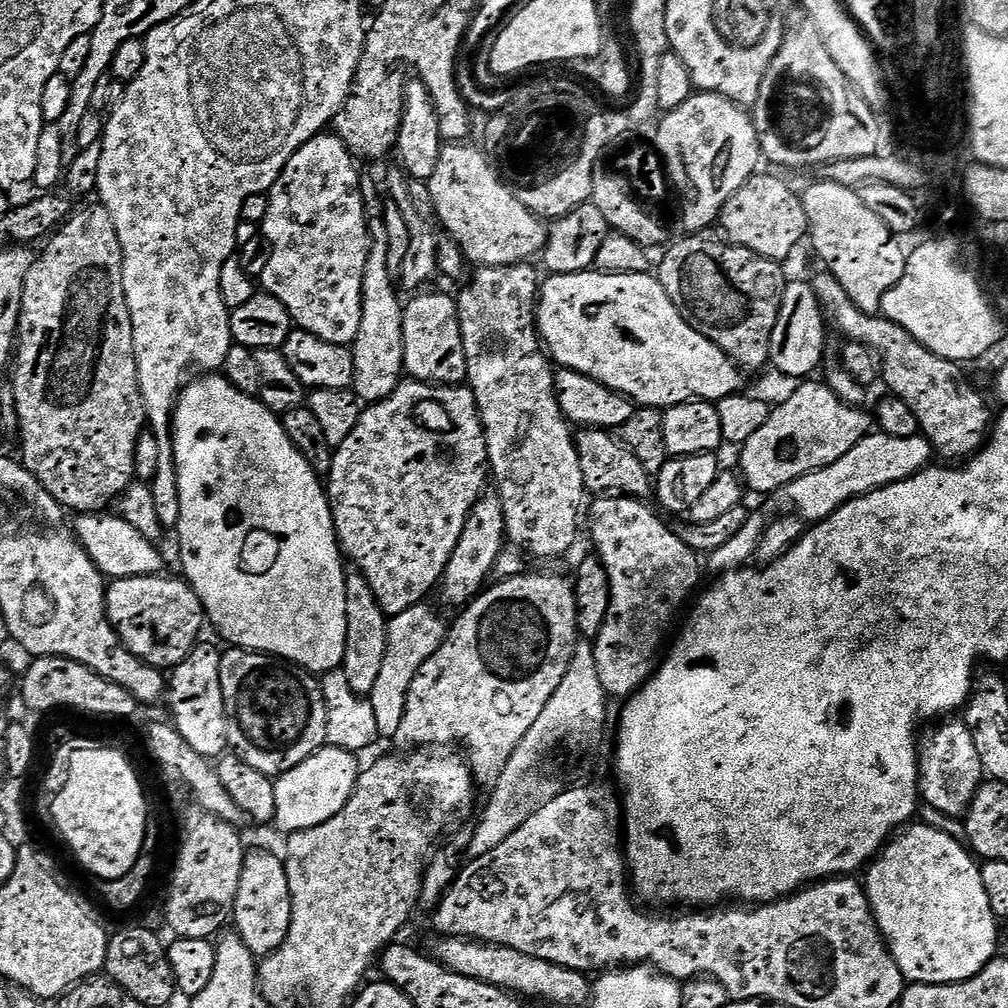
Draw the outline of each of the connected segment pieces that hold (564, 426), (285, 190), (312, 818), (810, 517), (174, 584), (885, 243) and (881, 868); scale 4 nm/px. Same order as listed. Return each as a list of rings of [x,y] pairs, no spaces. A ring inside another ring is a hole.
[[[530,262],[508,264],[502,268],[483,265],[476,270],[478,272],[474,279],[470,278],[462,286],[465,287],[457,294],[455,301],[466,352],[466,384],[475,396],[483,422],[489,469],[493,481],[498,482],[496,490],[503,502],[507,539],[523,553],[554,558],[566,553],[575,544],[580,510],[588,491],[585,479],[582,478],[582,466],[571,423],[557,401],[553,361],[545,353],[537,352],[542,346],[536,327],[542,278],[533,266]],[[496,338],[500,338],[503,347],[496,346]]]
[[[321,134],[316,136],[294,153],[290,158],[290,162],[286,162],[286,166],[282,170],[280,177],[274,182],[272,191],[267,193],[268,209],[266,210],[266,218],[262,225],[262,236],[264,240],[265,238],[268,239],[268,244],[272,247],[272,257],[269,258],[268,265],[261,270],[260,276],[258,272],[258,280],[262,285],[263,291],[269,292],[274,298],[278,298],[278,302],[282,302],[282,306],[286,306],[293,325],[299,331],[309,332],[326,342],[334,342],[335,344],[345,346],[351,345],[352,339],[358,334],[358,326],[362,322],[362,278],[366,270],[368,250],[370,247],[368,215],[364,213],[362,179],[360,180],[360,172],[356,169],[355,163],[357,164],[357,161],[354,159],[352,153],[348,151],[348,147],[335,134]]]
[[[325,746],[310,758],[306,758],[306,762],[298,762],[298,766],[294,766],[294,770],[286,770],[280,776],[275,777],[274,803],[278,805],[274,821],[275,827],[280,827],[284,834],[291,834],[306,830],[310,826],[322,826],[322,822],[326,822],[326,818],[334,818],[334,814],[338,814],[338,810],[342,810],[342,806],[346,806],[356,785],[356,779],[360,777],[362,764],[359,764],[356,759],[358,756],[355,752],[349,752],[340,747]]]
[[[873,430],[864,436],[847,454],[842,454],[838,462],[825,468],[802,474],[794,482],[771,493],[770,500],[781,504],[781,509],[791,510],[801,516],[805,522],[819,522],[826,519],[834,510],[846,502],[867,492],[884,488],[894,482],[902,482],[933,463],[932,444],[922,434],[915,436],[891,436],[879,430]]]
[[[179,575],[135,576],[113,580],[107,585],[104,604],[108,608],[108,621],[120,635],[120,640],[139,660],[145,660],[152,668],[171,670],[177,668],[201,643],[200,631],[206,628],[206,613],[192,585]]]
[[[819,183],[802,192],[810,225],[810,244],[812,240],[817,254],[828,263],[825,264],[827,271],[832,273],[842,290],[846,290],[850,302],[854,302],[854,306],[867,316],[877,315],[882,298],[900,281],[906,270],[906,248],[900,245],[903,243],[890,231],[886,222],[882,222],[866,202],[862,202],[857,189]]]
[[[909,823],[903,831],[893,835],[892,839],[880,849],[876,859],[867,865],[868,877],[863,877],[862,880],[864,891],[868,894],[876,925],[880,927],[884,941],[887,942],[888,949],[892,952],[894,962],[898,962],[905,981],[913,984],[957,984],[974,978],[991,960],[997,959],[996,939],[1000,936],[999,930],[996,929],[998,921],[994,910],[990,910],[990,898],[986,898],[986,886],[982,886],[981,865],[974,859],[973,853],[963,843],[960,845],[950,833],[943,832],[940,828],[931,828],[928,824],[916,823]]]

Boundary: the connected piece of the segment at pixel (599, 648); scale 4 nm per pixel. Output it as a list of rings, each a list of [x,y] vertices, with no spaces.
[[[608,494],[597,500],[600,501],[592,508],[592,540],[596,543],[595,553],[610,578],[610,610],[606,612],[606,622],[594,642],[594,657],[598,677],[601,678],[607,695],[627,698],[639,692],[656,671],[658,661],[665,651],[664,639],[667,638],[676,615],[685,611],[684,603],[688,599],[691,601],[701,587],[702,560],[696,551],[682,542],[679,531],[671,532],[664,525],[665,517],[655,507],[652,509],[650,505],[644,504],[648,502],[643,499]]]

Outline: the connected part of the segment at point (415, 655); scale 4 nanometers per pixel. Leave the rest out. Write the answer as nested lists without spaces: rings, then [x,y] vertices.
[[[427,603],[415,604],[410,610],[391,617],[388,621],[388,637],[386,638],[386,659],[382,661],[382,670],[378,673],[378,682],[374,682],[374,690],[370,697],[370,713],[378,718],[380,736],[395,738],[398,726],[402,722],[402,714],[406,710],[406,694],[410,690],[410,682],[418,674],[418,670],[442,646],[446,635],[446,620],[439,616]]]

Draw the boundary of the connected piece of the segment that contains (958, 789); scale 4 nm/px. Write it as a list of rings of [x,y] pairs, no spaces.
[[[950,718],[921,735],[917,743],[920,795],[923,803],[944,816],[961,819],[968,813],[986,773],[978,755],[972,732],[963,719]]]

